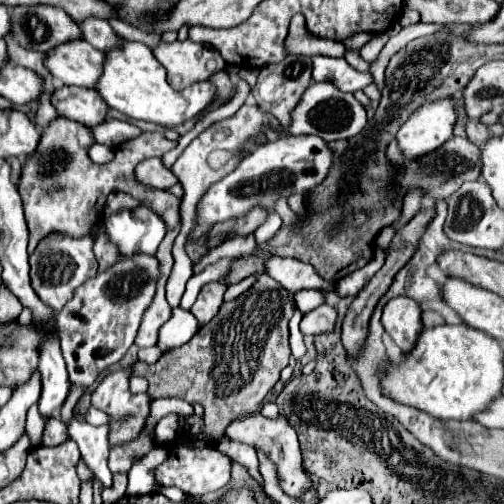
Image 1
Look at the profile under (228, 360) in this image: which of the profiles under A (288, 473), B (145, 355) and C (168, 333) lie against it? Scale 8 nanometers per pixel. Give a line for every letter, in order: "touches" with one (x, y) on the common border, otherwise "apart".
A: touches (238, 418)
B: touches (154, 362)
C: touches (184, 342)

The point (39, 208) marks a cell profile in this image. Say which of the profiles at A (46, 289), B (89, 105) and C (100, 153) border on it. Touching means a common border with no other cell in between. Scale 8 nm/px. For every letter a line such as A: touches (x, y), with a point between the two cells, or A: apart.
A: touches (60, 233)
B: touches (75, 120)
C: touches (94, 162)

